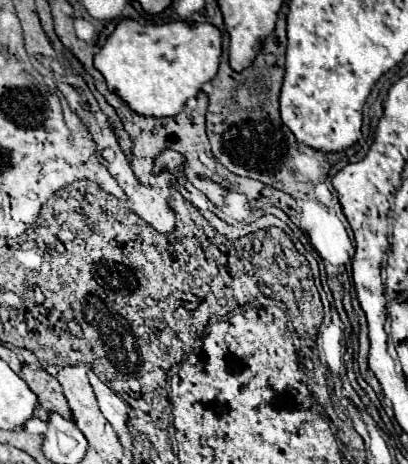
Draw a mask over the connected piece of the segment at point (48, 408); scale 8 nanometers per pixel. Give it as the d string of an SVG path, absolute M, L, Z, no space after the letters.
M27 364L23 366L23 380L27 382L27 386L37 394L39 404L35 410L35 416L41 418L43 422L49 420L51 412L61 414L67 420L73 420L71 408L63 396L61 384L57 382L57 378L53 378L49 372L45 370L33 370Z

